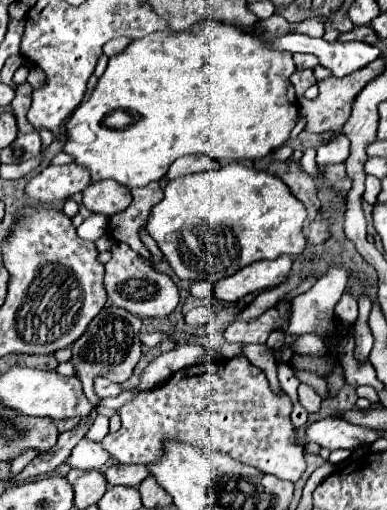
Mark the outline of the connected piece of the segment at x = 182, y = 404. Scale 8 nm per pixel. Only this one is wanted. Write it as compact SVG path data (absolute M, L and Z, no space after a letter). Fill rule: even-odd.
M234 355L232 359L224 359L224 363L220 365L206 363L182 369L174 373L164 385L152 391L140 391L130 403L118 409L122 417L120 431L106 435L100 445L118 463L144 463L144 465L162 457L166 441L188 443L192 447L210 445L244 465L260 469L262 473L270 473L280 479L296 483L306 469L306 461L302 455L302 445L296 443L296 433L290 421L290 409L292 405L288 395L274 395L262 369L254 367L244 355Z

